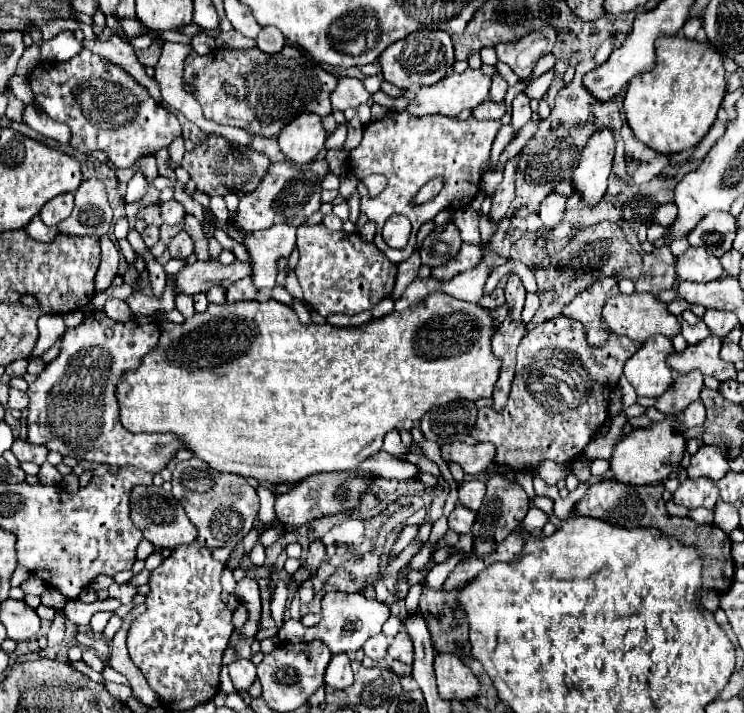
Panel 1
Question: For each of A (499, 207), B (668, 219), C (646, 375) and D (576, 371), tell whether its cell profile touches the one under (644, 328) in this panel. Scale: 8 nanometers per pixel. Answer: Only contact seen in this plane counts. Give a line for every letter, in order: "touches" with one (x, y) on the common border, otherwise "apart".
A: apart
B: apart
C: touches (656, 335)
D: touches (624, 336)

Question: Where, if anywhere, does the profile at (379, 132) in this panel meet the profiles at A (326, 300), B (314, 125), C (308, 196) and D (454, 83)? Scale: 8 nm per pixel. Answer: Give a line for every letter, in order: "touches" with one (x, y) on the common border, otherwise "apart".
A: touches (384, 253)
B: apart
C: apart
D: touches (430, 114)

